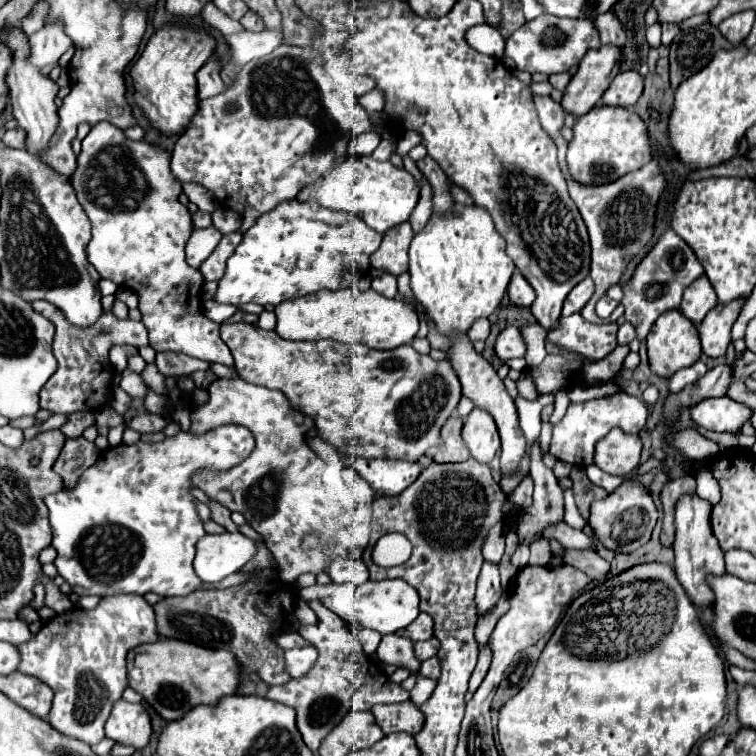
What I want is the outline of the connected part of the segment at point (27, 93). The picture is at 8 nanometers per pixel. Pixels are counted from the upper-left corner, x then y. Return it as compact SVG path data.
M7 24L7 34L9 34L9 48L13 50L13 66L9 68L9 98L11 98L11 106L13 106L13 118L17 120L17 126L23 128L27 132L25 138L25 150L37 158L43 156L43 152L49 146L51 136L55 134L57 126L59 126L59 116L57 116L57 106L55 106L55 96L57 96L57 84L49 78L45 78L39 70L35 70L29 62L27 62L27 54L29 54L29 42L23 34L23 30L19 26Z

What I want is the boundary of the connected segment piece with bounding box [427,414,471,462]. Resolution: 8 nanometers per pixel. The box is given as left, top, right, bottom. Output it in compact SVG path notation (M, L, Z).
M451 414L445 426L441 428L441 444L427 450L427 456L433 462L463 462L469 460L471 454L467 452L467 446L461 438L463 430L463 418L457 414Z

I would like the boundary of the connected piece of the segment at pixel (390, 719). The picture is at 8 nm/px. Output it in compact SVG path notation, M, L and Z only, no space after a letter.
M411 700L403 704L387 704L387 706L379 704L379 706L373 706L371 712L385 734L407 732L415 736L425 722L425 714Z

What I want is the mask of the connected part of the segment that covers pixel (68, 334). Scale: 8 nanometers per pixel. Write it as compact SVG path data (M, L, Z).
M35 300L33 308L55 324L53 354L59 362L57 372L47 380L47 384L41 390L41 408L49 410L53 414L71 414L77 410L97 412L111 400L111 392L113 392L113 388L111 388L113 366L107 356L111 346L115 346L115 344L143 346L143 344L147 344L147 328L143 326L143 322L131 322L129 318L117 320L111 312L103 312L99 322L95 322L95 326L91 326L91 330L79 330L79 328L73 328L63 318L63 314L49 302Z

